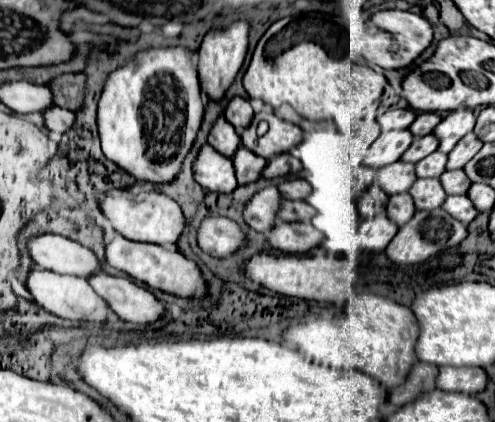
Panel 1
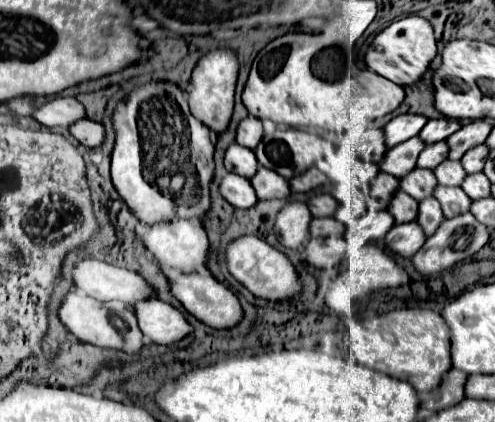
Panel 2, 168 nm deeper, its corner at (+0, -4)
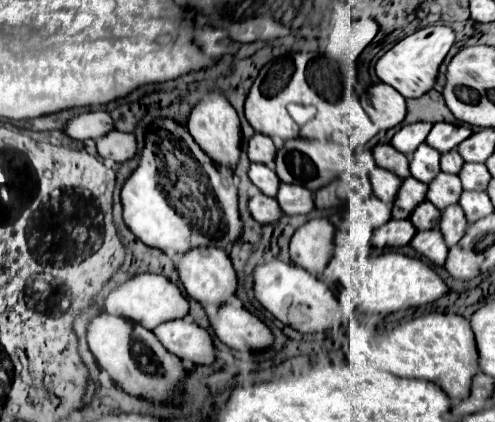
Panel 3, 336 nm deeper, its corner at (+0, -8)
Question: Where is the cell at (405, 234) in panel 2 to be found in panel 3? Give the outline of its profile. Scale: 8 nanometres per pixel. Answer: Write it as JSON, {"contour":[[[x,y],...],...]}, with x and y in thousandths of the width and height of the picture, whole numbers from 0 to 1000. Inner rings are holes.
{"contour":[[[865,545],[865,550],[840,550],[840,559],[828,569],[828,583],[857,607],[865,621],[893,630],[901,616],[905,583],[893,569],[889,545]]]}

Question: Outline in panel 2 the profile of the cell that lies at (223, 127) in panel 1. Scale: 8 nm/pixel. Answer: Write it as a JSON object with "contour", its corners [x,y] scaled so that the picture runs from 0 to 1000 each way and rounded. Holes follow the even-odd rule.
{"contour":[[[469,341],[457,355],[457,374],[453,374],[453,393],[461,408],[493,417],[493,422],[509,422],[521,403],[521,379],[513,370],[513,360],[505,351],[485,351],[481,341]]]}

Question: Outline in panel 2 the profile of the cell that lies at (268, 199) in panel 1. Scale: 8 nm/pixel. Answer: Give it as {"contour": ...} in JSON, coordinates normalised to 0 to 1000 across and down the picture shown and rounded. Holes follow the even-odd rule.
{"contour":[[[582,479],[558,517],[558,550],[566,555],[566,578],[590,592],[610,592],[622,573],[626,526],[630,507],[614,479]]]}

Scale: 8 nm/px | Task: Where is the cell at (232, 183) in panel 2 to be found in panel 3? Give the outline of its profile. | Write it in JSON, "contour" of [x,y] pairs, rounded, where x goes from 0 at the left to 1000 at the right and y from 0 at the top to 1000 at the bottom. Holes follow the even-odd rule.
{"contour":[[[513,455],[501,469],[501,498],[521,531],[549,531],[570,512],[562,479],[554,469],[533,464],[529,455]]]}

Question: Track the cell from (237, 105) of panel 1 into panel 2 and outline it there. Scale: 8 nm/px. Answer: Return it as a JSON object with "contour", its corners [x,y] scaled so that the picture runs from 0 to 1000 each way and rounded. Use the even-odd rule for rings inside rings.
{"contour":[[[501,275],[493,280],[485,294],[481,294],[481,313],[477,313],[477,336],[493,351],[505,351],[513,355],[525,332],[533,322],[533,308],[529,308],[529,289],[513,275]]]}

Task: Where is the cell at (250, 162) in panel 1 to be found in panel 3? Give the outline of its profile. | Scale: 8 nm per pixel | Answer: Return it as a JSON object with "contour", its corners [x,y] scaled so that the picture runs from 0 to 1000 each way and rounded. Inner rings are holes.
{"contour":[[[566,431],[558,474],[574,507],[622,507],[626,498],[634,498],[630,455],[610,441]]]}

